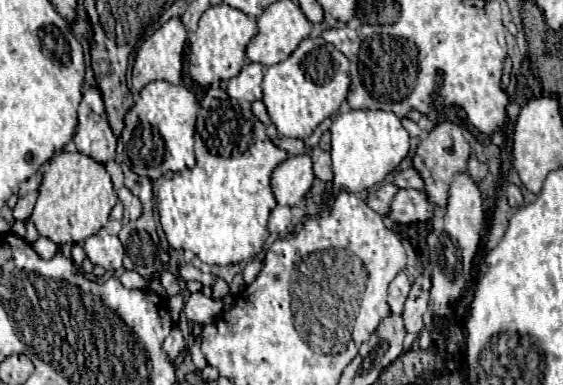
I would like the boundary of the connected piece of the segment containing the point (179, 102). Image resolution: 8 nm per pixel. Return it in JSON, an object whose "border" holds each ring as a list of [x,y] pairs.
{"border":[[[164,80],[150,82],[138,94],[138,100],[124,116],[122,144],[132,162],[132,170],[140,176],[156,180],[164,172],[184,170],[194,166],[194,126],[198,100],[186,86],[176,86]]]}

